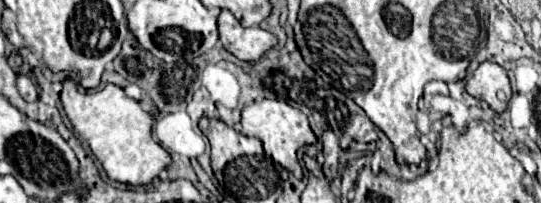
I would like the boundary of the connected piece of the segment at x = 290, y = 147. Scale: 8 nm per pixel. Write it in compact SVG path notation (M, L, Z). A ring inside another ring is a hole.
M261 100L261 102L253 102L249 106L243 108L241 114L241 134L245 136L255 136L263 142L265 154L271 156L277 164L281 164L285 170L293 172L297 178L303 176L301 164L297 160L297 150L301 146L307 144L315 144L317 138L313 134L313 130L309 128L309 120L301 110L295 110L293 106L289 106L287 102L279 102L279 100Z

